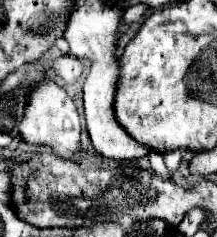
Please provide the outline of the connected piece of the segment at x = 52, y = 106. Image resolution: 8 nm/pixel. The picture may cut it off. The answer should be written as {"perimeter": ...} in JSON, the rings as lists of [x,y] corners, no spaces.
{"perimeter":[[[44,76],[40,82],[34,82],[28,104],[24,108],[24,118],[18,126],[20,136],[26,144],[32,146],[50,146],[52,152],[60,158],[74,158],[74,152],[80,150],[80,118],[78,110],[72,102],[72,98],[66,94],[66,90]]]}

